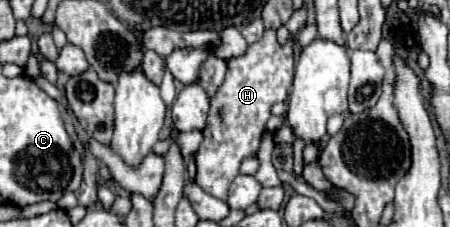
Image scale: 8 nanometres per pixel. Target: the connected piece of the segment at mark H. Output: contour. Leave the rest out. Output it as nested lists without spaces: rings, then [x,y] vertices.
[[[265,30],[261,42],[249,44],[245,56],[229,60],[229,72],[225,76],[225,82],[211,100],[211,110],[207,118],[209,126],[203,130],[205,140],[201,142],[201,148],[195,156],[195,182],[207,194],[213,194],[213,198],[227,200],[229,184],[239,174],[241,160],[247,156],[255,156],[259,150],[265,122],[271,116],[271,106],[275,102],[287,100],[293,82],[295,50],[297,42],[293,46],[293,38],[289,38],[289,42],[281,46],[277,42],[275,30]]]

